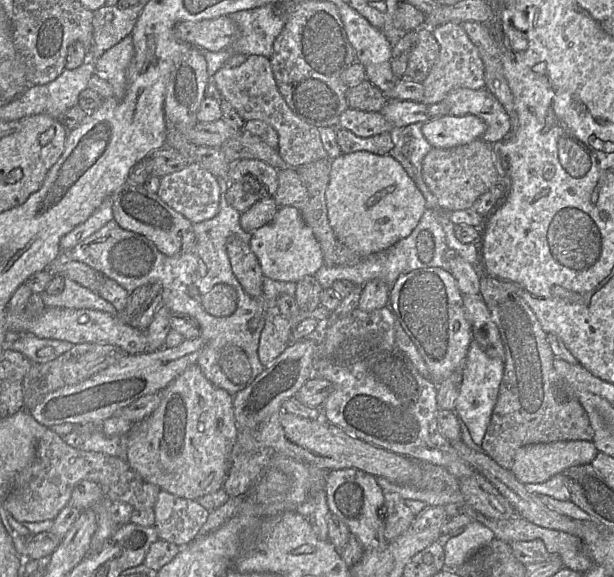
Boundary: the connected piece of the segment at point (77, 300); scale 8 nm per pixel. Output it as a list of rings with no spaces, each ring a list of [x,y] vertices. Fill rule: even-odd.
[[[65,278],[65,286],[61,293],[50,295],[44,291],[41,293],[41,297],[47,307],[92,309],[117,315],[117,311],[111,303],[103,299],[95,291],[69,278]]]

